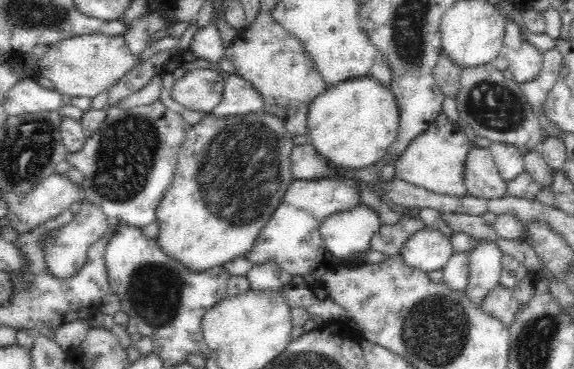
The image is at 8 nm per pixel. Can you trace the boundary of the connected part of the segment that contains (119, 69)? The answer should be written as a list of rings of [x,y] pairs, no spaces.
[[[86,34],[63,39],[50,45],[45,55],[37,60],[36,69],[38,76],[49,79],[54,85],[53,89],[62,95],[94,97],[99,93],[104,93],[107,88],[112,87],[126,72],[138,64],[139,57],[129,53],[123,35]]]

